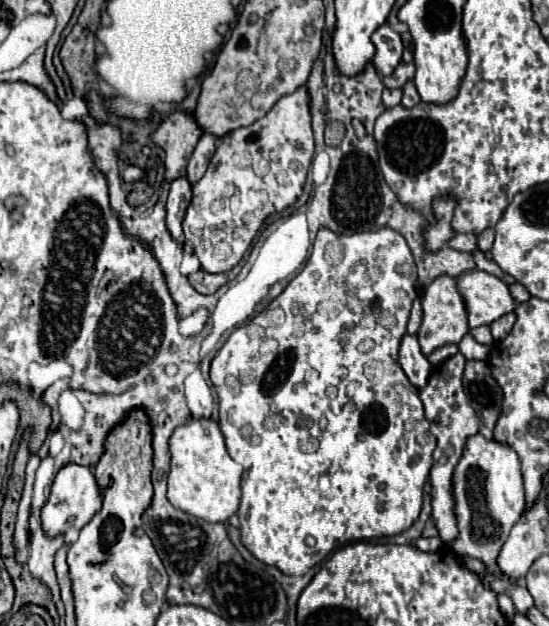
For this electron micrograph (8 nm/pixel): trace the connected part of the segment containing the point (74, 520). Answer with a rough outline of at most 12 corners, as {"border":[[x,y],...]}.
{"border":[[65,464],[41,510],[47,534],[83,528],[103,504],[89,466]]}

